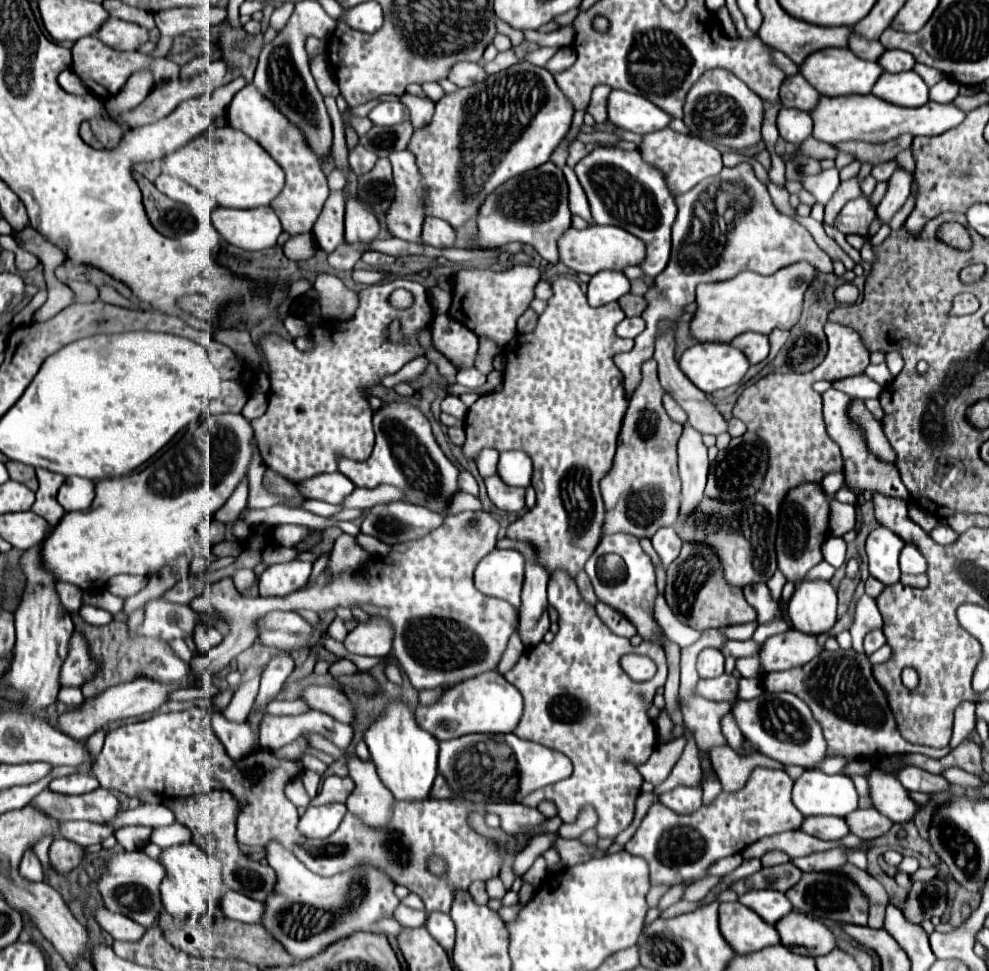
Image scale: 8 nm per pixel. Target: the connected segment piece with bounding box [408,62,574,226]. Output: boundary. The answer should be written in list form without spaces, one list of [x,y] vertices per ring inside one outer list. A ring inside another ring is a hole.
[[[518,62],[512,68],[488,76],[488,80],[460,88],[454,94],[446,94],[438,104],[432,122],[416,130],[408,150],[414,152],[418,160],[418,168],[424,176],[424,184],[428,184],[428,192],[424,196],[426,216],[436,216],[452,226],[462,226],[466,220],[476,218],[480,204],[486,194],[496,190],[508,178],[532,170],[544,162],[548,162],[554,148],[568,134],[572,124],[574,106],[560,94],[560,88],[554,82],[554,76],[540,66],[530,62]]]

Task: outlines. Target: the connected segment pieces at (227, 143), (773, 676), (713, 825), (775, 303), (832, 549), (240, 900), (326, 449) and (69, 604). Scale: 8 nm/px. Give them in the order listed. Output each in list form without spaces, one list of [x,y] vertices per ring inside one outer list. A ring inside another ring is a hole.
[[[230,126],[208,130],[170,156],[164,156],[162,172],[182,178],[224,208],[268,206],[284,188],[284,172],[272,156],[256,140]]]
[[[824,650],[820,656],[816,656],[804,666],[766,674],[762,682],[766,690],[792,692],[810,706],[814,718],[820,722],[824,730],[824,738],[828,742],[828,756],[880,758],[880,756],[918,752],[930,758],[942,758],[950,752],[950,748],[938,750],[930,746],[910,744],[900,736],[896,720],[888,708],[886,694],[874,680],[872,666],[866,654],[858,654],[854,650],[838,650],[838,652]]]
[[[756,768],[740,792],[722,792],[712,806],[700,806],[700,810],[692,814],[676,814],[674,810],[656,802],[650,806],[636,834],[626,844],[626,850],[646,858],[654,886],[680,884],[688,878],[700,880],[716,860],[738,854],[760,838],[786,830],[798,830],[804,816],[792,804],[790,792],[792,780],[784,770]]]
[[[798,262],[792,266],[780,268],[772,276],[760,276],[754,272],[740,272],[738,276],[724,280],[724,282],[712,282],[712,284],[700,284],[696,288],[696,312],[690,322],[690,334],[698,342],[732,342],[742,332],[758,332],[758,334],[770,334],[774,328],[790,330],[790,326],[796,324],[802,312],[802,298],[808,288],[808,284],[814,280],[816,270],[808,262]]]
[[[828,536],[822,544],[822,556],[834,568],[840,568],[846,560],[846,542],[836,536]]]
[[[232,890],[224,892],[224,898],[220,898],[220,908],[224,910],[226,918],[240,920],[240,922],[260,922],[262,912],[264,912],[262,902],[256,902]]]
[[[396,278],[364,288],[358,298],[360,306],[350,320],[322,322],[312,330],[312,352],[300,352],[292,342],[276,334],[262,340],[272,386],[268,410],[252,422],[252,428],[264,464],[290,480],[304,482],[322,472],[336,472],[336,454],[366,460],[374,446],[372,408],[366,402],[366,392],[382,376],[396,374],[406,362],[424,356],[416,332],[432,322],[432,308],[422,284]],[[398,288],[410,290],[414,296],[410,308],[398,310],[390,304],[390,294]],[[394,318],[402,322],[402,332],[408,336],[406,344],[386,340],[386,326]]]
[[[58,582],[56,590],[68,612],[76,612],[82,606],[82,592],[76,586],[72,586],[68,582]]]

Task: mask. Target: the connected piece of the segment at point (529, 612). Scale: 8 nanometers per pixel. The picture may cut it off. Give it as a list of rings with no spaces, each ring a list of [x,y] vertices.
[[[502,538],[496,542],[496,548],[514,548],[526,558],[526,578],[522,588],[522,604],[520,604],[520,640],[524,646],[536,646],[542,642],[544,634],[550,628],[548,620],[548,600],[546,600],[546,584],[548,572],[536,562],[534,548],[526,542],[516,542]]]

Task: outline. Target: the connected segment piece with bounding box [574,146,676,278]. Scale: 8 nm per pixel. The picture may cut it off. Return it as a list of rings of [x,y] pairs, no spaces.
[[[600,148],[592,150],[592,156],[586,156],[578,166],[574,166],[574,172],[588,196],[588,204],[592,210],[592,218],[596,224],[614,224],[618,228],[628,230],[630,234],[638,236],[646,244],[646,260],[640,264],[646,276],[656,278],[668,264],[670,258],[670,228],[676,218],[676,204],[674,198],[664,182],[664,174],[656,170],[654,166],[646,164],[640,156],[638,150],[628,152],[628,150],[616,150],[616,148]]]

